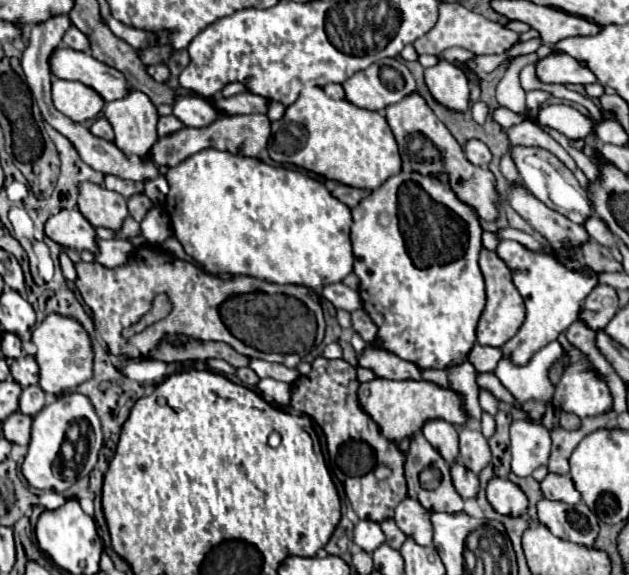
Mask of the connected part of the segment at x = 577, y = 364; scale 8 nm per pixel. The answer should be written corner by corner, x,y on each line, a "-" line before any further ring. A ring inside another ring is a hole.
559,337
563,349
571,355
571,363
565,367
557,387
555,387
555,401
561,405
563,411
569,411
569,413
575,413
579,415
581,419
583,417
597,417
597,415
603,415
603,413
609,413
611,411
611,405
613,405
613,397
609,393
609,387
605,381
597,379
597,373
593,369
593,365
589,363
589,359
575,347
569,345
569,341
565,337

